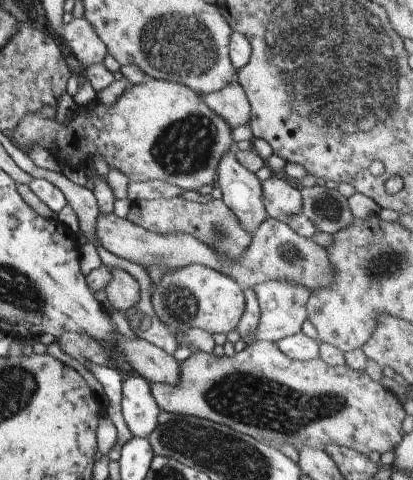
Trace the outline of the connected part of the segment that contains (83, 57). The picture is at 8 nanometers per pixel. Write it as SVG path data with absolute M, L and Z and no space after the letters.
M83 17L72 18L65 24L61 37L82 67L102 64L102 59L107 54L105 45Z

